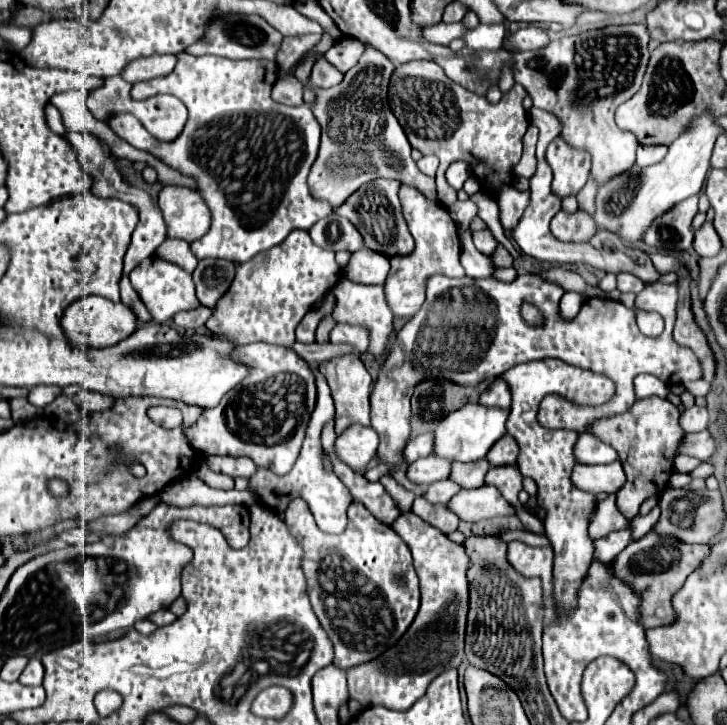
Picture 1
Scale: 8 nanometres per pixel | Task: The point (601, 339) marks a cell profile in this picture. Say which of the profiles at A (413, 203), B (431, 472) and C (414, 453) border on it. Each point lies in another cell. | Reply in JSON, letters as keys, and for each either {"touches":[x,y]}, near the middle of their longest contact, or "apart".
{"A":{"touches":[425,289]},"B":{"touches":[412,480]},"C":{"touches":[404,449]}}

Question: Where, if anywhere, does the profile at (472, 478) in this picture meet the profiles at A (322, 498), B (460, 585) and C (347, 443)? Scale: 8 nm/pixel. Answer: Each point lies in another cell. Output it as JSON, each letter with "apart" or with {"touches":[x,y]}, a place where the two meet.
{"A":"apart","B":"apart","C":"apart"}

